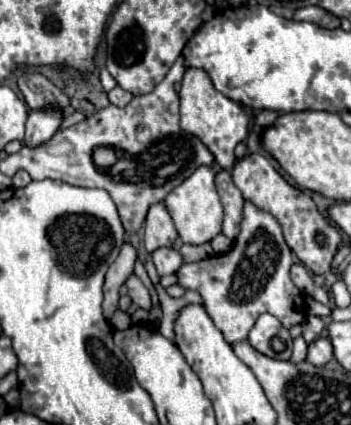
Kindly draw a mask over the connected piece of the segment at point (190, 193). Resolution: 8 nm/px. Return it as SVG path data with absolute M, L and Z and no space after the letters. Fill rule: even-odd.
M200 165L200 169L192 173L192 177L184 179L176 189L172 189L172 193L168 193L168 197L164 199L164 205L168 207L168 213L172 215L176 231L184 243L208 243L222 229L222 203L214 187L214 169L208 165Z

